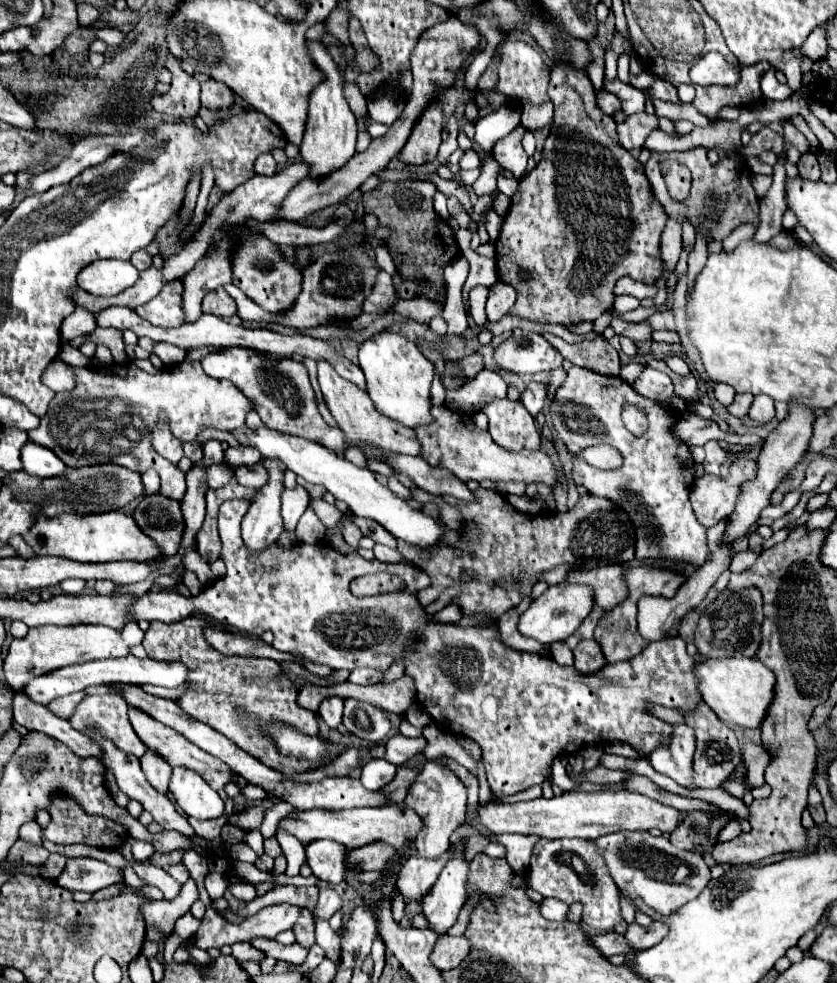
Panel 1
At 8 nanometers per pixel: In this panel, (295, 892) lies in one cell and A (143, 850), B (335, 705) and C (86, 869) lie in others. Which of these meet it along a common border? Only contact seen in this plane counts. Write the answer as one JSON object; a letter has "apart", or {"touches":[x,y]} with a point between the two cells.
{"A":"apart","B":"apart","C":"apart"}

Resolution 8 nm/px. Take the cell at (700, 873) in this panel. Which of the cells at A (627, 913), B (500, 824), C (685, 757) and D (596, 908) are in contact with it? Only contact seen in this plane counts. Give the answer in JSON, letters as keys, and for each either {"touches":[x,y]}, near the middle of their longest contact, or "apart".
{"A":{"touches":[626,896]},"B":{"touches":[621,830]},"C":"apart","D":{"touches":[607,865]}}

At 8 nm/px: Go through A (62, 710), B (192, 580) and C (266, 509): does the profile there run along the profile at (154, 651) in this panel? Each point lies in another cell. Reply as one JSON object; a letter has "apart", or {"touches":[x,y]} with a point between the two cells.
{"A":"apart","B":"apart","C":"apart"}

